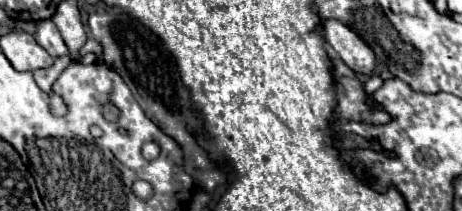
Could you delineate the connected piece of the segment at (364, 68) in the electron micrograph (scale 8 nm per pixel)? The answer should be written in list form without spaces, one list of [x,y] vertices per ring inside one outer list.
[[[326,19],[322,23],[322,29],[324,29],[324,39],[332,45],[332,49],[352,71],[372,75],[376,65],[376,55],[360,35],[356,35],[350,27],[346,27],[342,21],[336,19]]]

